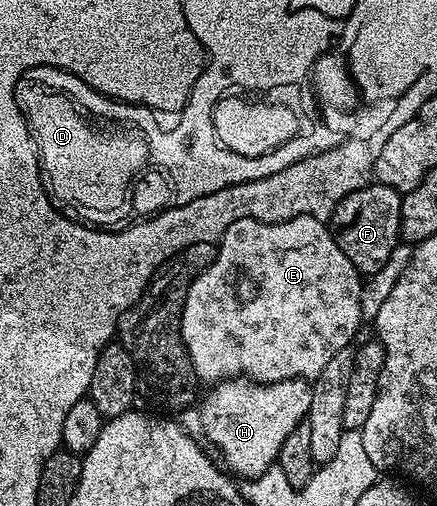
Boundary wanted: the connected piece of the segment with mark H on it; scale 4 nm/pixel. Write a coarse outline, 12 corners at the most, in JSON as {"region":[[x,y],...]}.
{"region":[[221,380],[197,411],[236,477],[306,421],[312,385]]}

